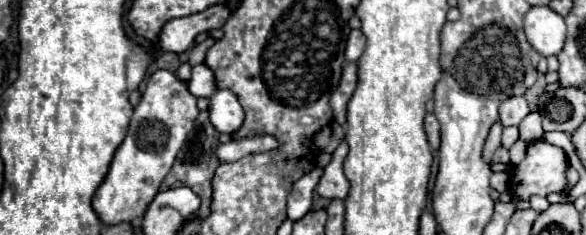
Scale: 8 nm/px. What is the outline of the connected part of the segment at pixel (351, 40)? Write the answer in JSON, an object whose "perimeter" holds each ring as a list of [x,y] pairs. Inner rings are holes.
{"perimeter":[[[352,29],[350,35],[348,35],[348,41],[346,41],[346,51],[344,51],[346,59],[348,61],[358,61],[364,47],[366,47],[366,37],[362,35],[360,29]]]}

